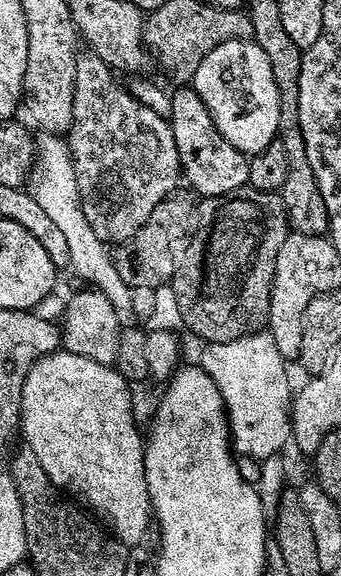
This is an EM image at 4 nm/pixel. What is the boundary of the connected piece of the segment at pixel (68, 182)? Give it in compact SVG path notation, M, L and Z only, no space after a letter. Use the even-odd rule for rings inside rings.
M45 133L36 140L35 158L33 169L27 180L27 190L33 195L40 208L51 217L56 227L64 234L64 240L69 250L69 267L81 279L86 279L86 284L98 291L102 291L111 301L111 305L125 321L133 315L134 292L119 277L119 273L113 264L110 248L99 237L95 237L95 229L87 221L87 217L81 208L79 189L75 181L75 169L73 159L69 155L69 144L64 138L53 133Z

